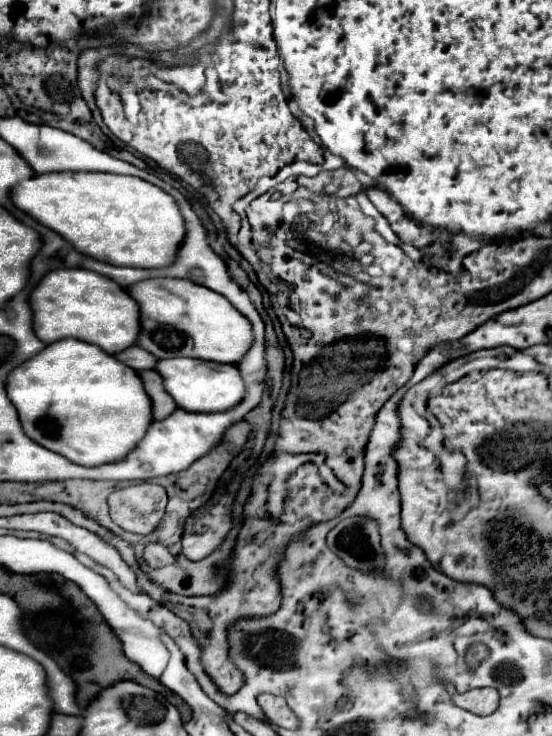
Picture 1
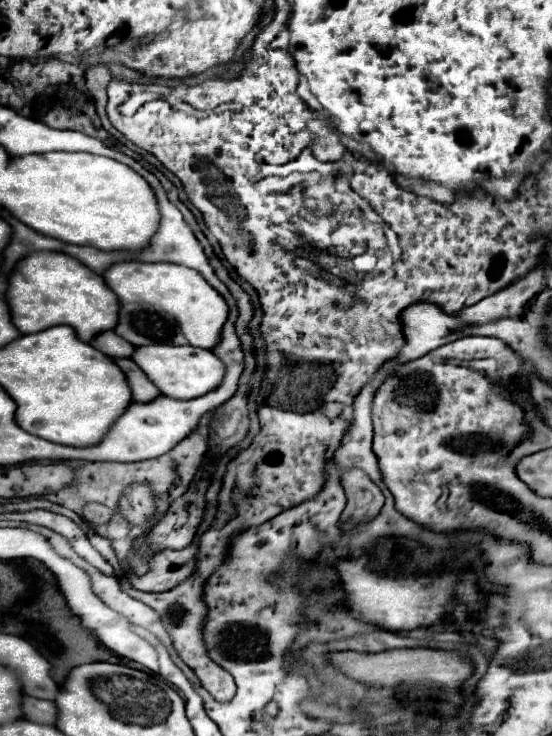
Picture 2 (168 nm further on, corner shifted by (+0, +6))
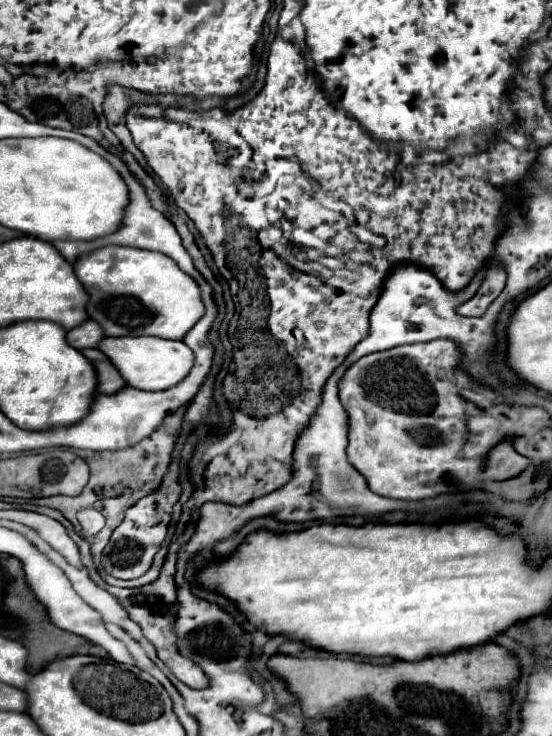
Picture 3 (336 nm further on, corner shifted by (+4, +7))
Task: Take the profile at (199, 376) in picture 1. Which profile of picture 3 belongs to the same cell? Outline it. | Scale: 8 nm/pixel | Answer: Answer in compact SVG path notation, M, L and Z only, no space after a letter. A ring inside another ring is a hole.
M104 337L98 349L116 365L126 385L146 391L160 391L184 379L192 367L192 351L182 341L168 341L160 337Z

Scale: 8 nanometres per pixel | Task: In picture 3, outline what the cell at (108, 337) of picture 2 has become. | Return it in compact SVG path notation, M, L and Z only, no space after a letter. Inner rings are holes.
M84 321L76 329L70 329L66 333L66 339L74 349L98 347L102 337L104 337L104 331L100 329L100 325L96 325L96 321Z

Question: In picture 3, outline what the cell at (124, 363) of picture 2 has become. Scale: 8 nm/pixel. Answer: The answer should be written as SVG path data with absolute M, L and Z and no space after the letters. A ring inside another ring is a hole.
M82 349L82 355L88 357L88 361L92 361L92 367L96 369L96 391L100 393L116 393L118 389L124 387L124 381L120 377L120 373L116 371L116 367L108 361L106 355L102 355L98 349Z

